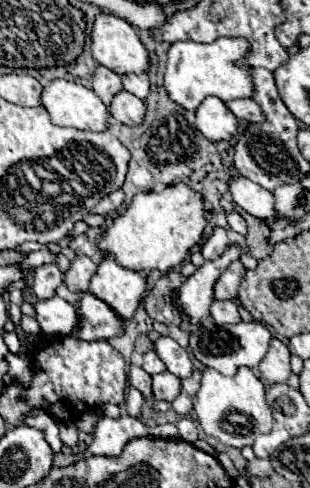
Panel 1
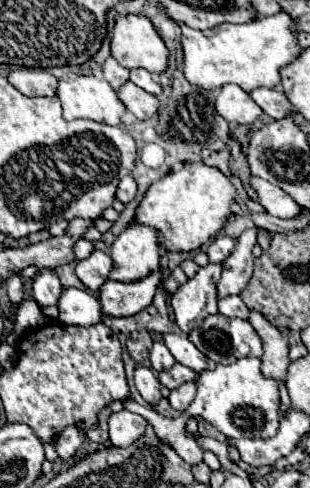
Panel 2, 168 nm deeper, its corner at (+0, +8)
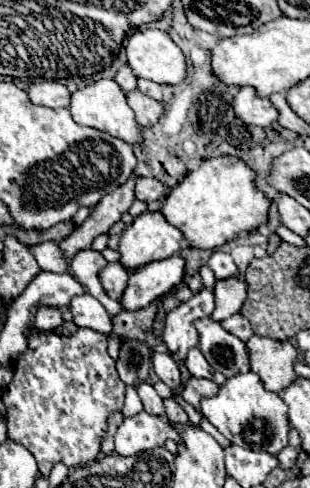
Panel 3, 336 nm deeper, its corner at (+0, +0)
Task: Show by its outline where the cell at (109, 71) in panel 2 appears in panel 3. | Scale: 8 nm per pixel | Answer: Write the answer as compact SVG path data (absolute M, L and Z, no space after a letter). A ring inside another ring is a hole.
M122 66L122 68L118 70L118 74L116 74L114 80L122 86L124 92L136 90L136 80L138 80L138 78L132 74L132 68L128 68L128 66Z

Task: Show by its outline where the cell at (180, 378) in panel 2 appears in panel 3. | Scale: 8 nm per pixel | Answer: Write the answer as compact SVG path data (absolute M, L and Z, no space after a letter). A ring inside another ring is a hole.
M190 378L186 388L182 390L182 396L184 400L194 406L196 410L200 410L200 400L202 398L208 398L208 396L216 396L216 392L220 390L220 386L212 380L200 380L200 378Z

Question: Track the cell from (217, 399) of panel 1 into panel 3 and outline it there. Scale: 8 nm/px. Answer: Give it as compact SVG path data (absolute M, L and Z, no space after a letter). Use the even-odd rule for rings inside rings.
M238 374L234 378L228 378L228 382L220 388L220 392L214 398L202 400L202 414L210 420L232 444L254 450L254 452L268 452L272 456L278 456L280 450L288 446L288 418L286 418L288 406L284 400L268 392L260 380L258 374Z

